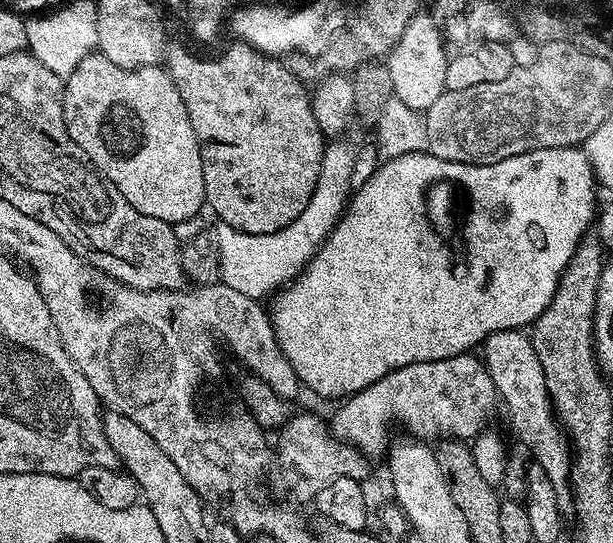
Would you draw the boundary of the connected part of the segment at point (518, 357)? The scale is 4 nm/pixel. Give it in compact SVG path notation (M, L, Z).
M522 329L497 331L483 341L481 360L493 379L498 400L507 404L507 417L511 420L511 429L519 436L516 438L531 449L534 464L545 467L545 475L549 475L553 491L557 491L559 508L564 511L570 510L573 498L569 474L573 454L551 407L551 396L545 387L545 375L541 371L541 359L537 359L537 351L533 351L530 336Z

